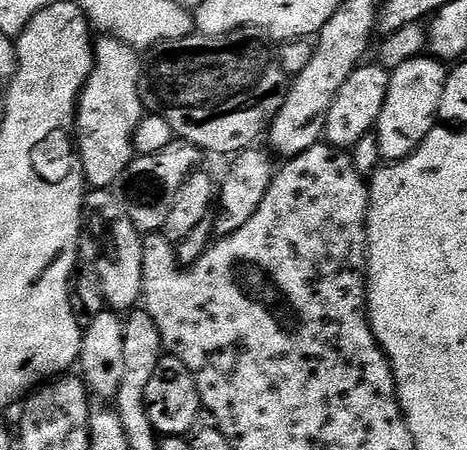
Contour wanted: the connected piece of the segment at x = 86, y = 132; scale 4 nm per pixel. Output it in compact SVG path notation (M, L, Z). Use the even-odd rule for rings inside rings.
M101 36L96 39L93 48L93 71L77 101L77 125L75 127L77 153L81 155L85 180L90 187L111 188L115 180L123 176L123 172L135 157L133 137L143 117L141 100L143 62L142 59L140 62L137 58L140 58L138 51L117 38Z

